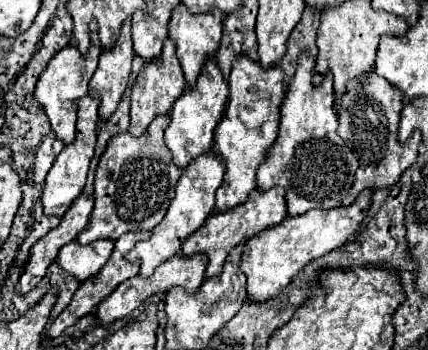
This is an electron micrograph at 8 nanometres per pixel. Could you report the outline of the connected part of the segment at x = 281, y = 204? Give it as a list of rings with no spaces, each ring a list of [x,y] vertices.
[[[258,187],[252,191],[252,195],[248,195],[248,203],[242,203],[240,207],[234,207],[232,211],[222,211],[220,215],[216,215],[216,211],[206,219],[206,225],[196,229],[196,233],[192,233],[188,237],[188,241],[184,241],[182,245],[182,255],[196,255],[196,253],[206,253],[208,255],[208,269],[206,269],[206,279],[216,277],[224,265],[226,255],[230,253],[232,247],[236,247],[240,241],[246,241],[250,237],[254,237],[256,233],[274,227],[278,223],[282,223],[282,219],[286,217],[286,195],[282,187],[274,187],[268,191],[260,191]]]

